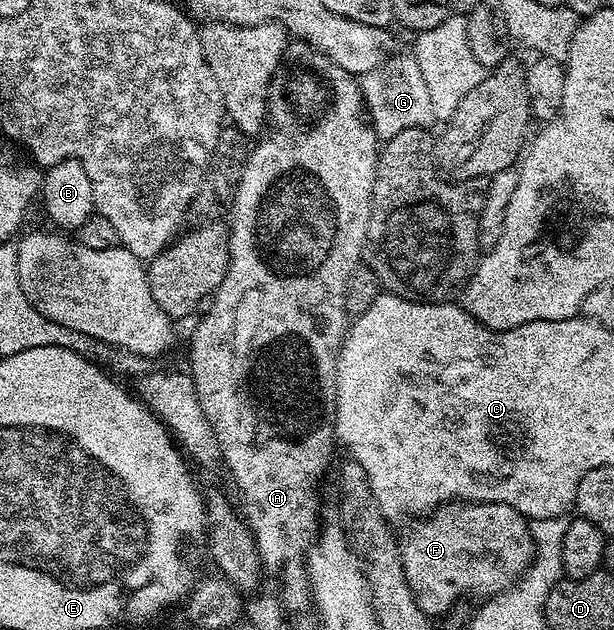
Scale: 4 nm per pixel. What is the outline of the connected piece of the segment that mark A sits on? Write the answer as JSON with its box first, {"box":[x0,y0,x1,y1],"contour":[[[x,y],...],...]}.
{"box":[188,40,380,614],"contour":[[[291,40],[286,46],[286,55],[278,72],[274,74],[268,94],[268,125],[262,142],[249,150],[243,175],[235,191],[234,204],[228,209],[228,232],[230,234],[230,266],[220,283],[217,293],[209,302],[210,310],[198,321],[194,334],[190,337],[190,367],[188,374],[194,381],[200,407],[207,416],[208,423],[216,433],[216,440],[222,452],[224,469],[230,472],[234,485],[242,496],[241,512],[254,534],[255,543],[263,566],[282,569],[282,593],[280,600],[291,614],[309,610],[312,605],[310,581],[306,577],[306,555],[311,545],[318,539],[318,488],[322,476],[330,465],[336,450],[334,436],[334,396],[336,395],[336,371],[338,352],[346,337],[348,316],[346,317],[346,284],[354,273],[358,261],[363,260],[366,247],[366,232],[370,222],[374,172],[378,166],[380,138],[374,132],[370,114],[366,111],[366,100],[362,98],[362,86],[353,73],[344,71],[340,63],[332,63],[316,47],[306,41]]]}

